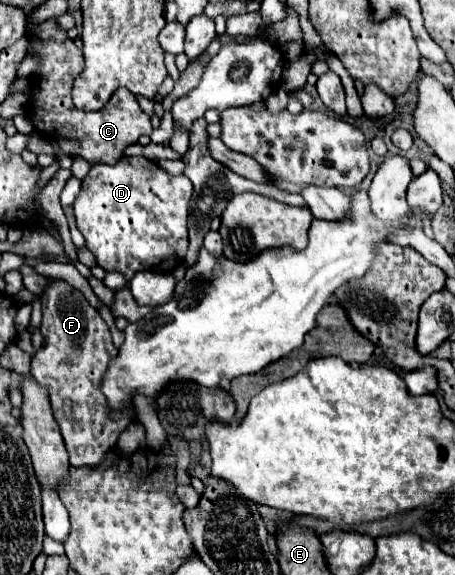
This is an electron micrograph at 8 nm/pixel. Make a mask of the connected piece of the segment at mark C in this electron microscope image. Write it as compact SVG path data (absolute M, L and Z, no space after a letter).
M47 20L39 26L27 24L27 36L31 38L29 54L41 56L41 66L37 74L33 76L37 94L43 94L43 110L27 110L27 118L33 120L35 130L43 136L51 138L63 138L73 136L81 140L81 156L93 164L97 162L117 162L123 156L123 150L129 144L135 144L139 136L151 134L151 122L149 116L139 108L135 96L129 90L115 90L115 94L109 98L107 106L97 112L83 112L77 110L71 102L71 86L73 80L83 72L83 56L81 50L67 38L67 32L57 28L55 20Z

